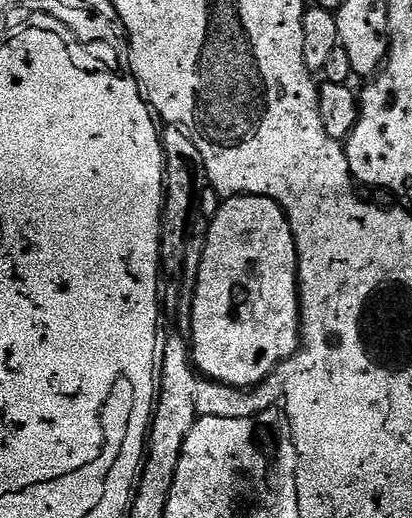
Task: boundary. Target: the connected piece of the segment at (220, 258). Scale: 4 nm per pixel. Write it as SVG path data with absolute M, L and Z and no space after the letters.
M259 194L227 197L207 226L206 243L198 258L198 279L194 282L194 307L190 310L190 356L203 379L246 392L249 386L260 385L269 374L271 377L300 345L296 240L281 206Z

